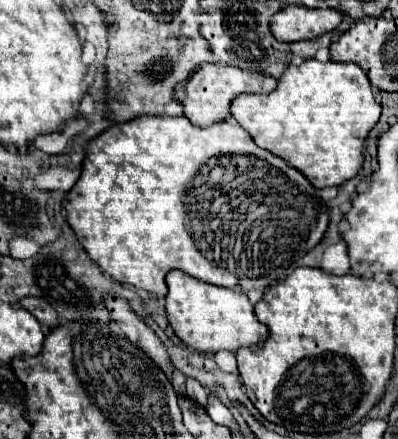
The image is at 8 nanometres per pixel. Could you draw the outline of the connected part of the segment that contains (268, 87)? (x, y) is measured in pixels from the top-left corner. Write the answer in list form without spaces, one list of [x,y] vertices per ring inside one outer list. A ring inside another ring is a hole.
[[[202,64],[184,84],[176,86],[176,98],[184,106],[184,116],[198,128],[208,128],[214,122],[226,120],[230,114],[230,104],[236,96],[252,92],[252,94],[270,94],[276,90],[276,78],[264,76],[258,72],[244,72],[234,66],[220,64]]]

